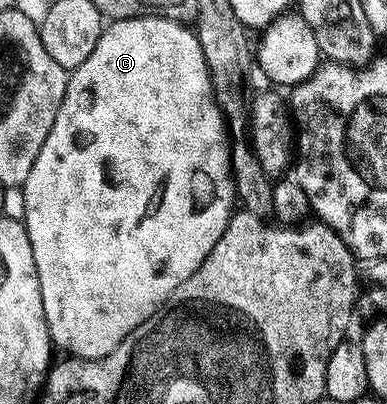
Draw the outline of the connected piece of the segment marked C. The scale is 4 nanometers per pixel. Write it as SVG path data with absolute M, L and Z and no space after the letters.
M121 17L113 20L105 28L104 34L98 39L94 51L90 51L90 56L86 59L86 63L82 63L78 68L69 72L68 86L66 87L66 95L62 99L62 107L58 107L58 115L54 119L54 127L50 127L50 135L46 135L46 143L42 143L42 151L38 151L38 159L34 159L34 167L30 167L30 175L26 175L22 192L24 192L24 214L22 214L22 220L26 231L30 235L30 247L34 247L34 267L38 267L38 283L42 287L44 318L52 336L53 346L57 350L65 349L63 352L73 357L105 357L110 351L114 351L114 347L118 347L118 343L122 343L122 339L126 339L126 335L130 335L130 331L134 331L134 327L138 327L146 319L150 319L150 315L154 315L154 311L162 308L168 296L179 285L186 283L186 279L190 279L190 275L194 275L194 271L198 271L198 267L204 262L206 255L210 255L214 243L218 243L218 239L222 239L222 231L226 231L228 221L232 218L234 212L232 204L236 205L238 201L231 167L230 133L226 128L224 113L216 102L206 59L203 58L202 47L199 46L199 39L196 37L195 32L185 22L175 21L169 17Z

